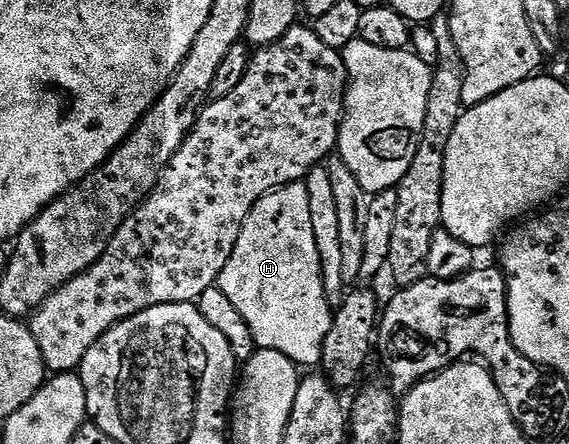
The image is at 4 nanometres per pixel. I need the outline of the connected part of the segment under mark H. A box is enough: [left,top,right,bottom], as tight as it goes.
[218,182,334,369]

